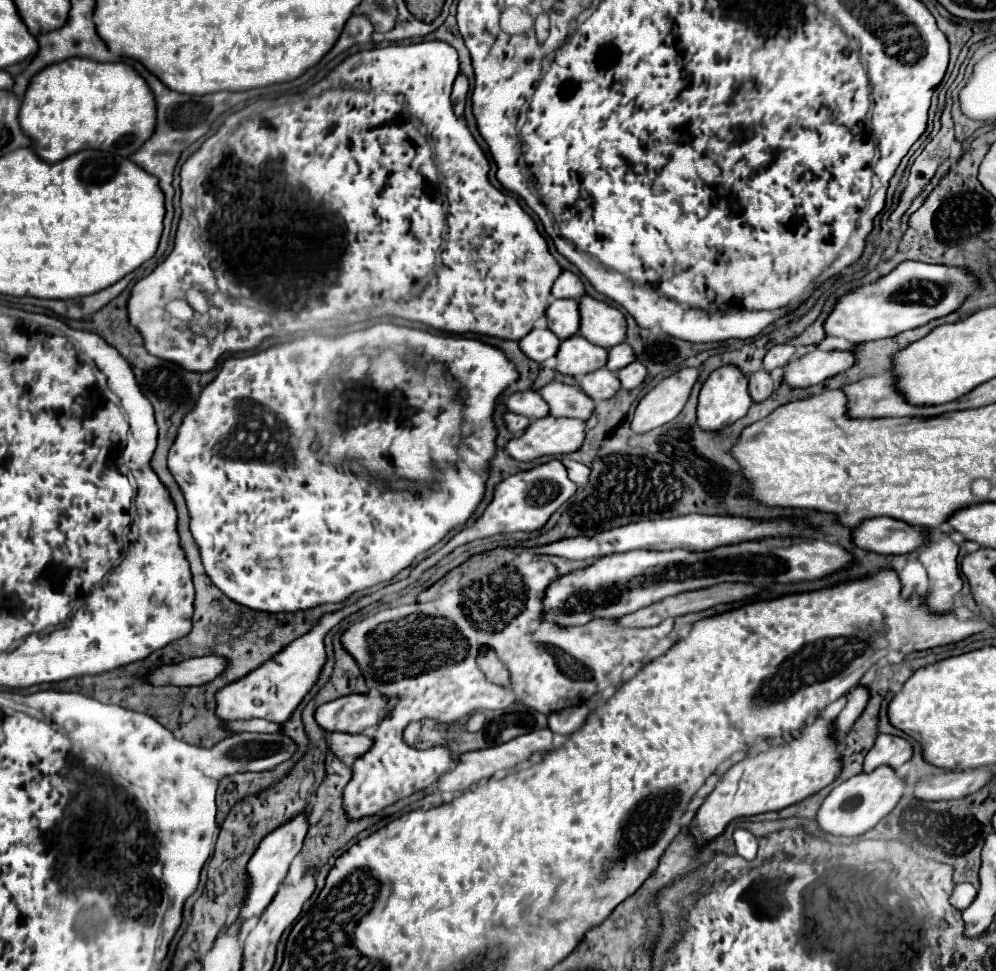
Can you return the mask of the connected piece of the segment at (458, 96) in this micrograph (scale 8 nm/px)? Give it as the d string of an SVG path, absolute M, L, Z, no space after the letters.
M463 74L457 76L455 80L455 86L453 86L453 94L451 94L451 102L453 102L453 110L455 114L461 118L463 116L463 108L465 108L465 98L467 98L467 90L469 90L469 84L467 84L467 78Z

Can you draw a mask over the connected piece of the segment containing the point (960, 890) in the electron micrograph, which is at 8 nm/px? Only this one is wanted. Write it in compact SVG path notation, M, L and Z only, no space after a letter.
M963 882L963 884L955 884L955 890L953 890L949 902L951 902L955 908L965 910L965 908L973 902L975 894L977 894L977 890L975 890L973 884L967 884L967 882Z

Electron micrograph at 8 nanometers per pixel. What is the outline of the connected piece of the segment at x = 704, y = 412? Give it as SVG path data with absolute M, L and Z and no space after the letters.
M721 366L719 370L715 370L707 378L707 382L703 384L703 388L699 392L697 424L705 432L719 432L725 426L729 426L729 424L737 422L739 418L743 418L749 412L751 404L753 404L753 400L747 392L747 378L735 366Z

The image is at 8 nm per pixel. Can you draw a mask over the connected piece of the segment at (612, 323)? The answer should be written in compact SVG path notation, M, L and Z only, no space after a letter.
M583 296L579 300L579 312L581 312L579 334L591 344L609 350L615 344L625 342L627 322L621 310L617 310L615 306Z

